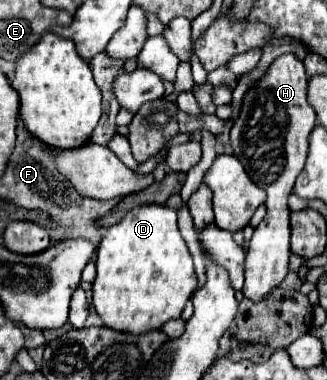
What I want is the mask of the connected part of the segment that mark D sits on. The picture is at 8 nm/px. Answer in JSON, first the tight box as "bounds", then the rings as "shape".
{"bounds":[93,204,197,334],"shape":[[[141,204],[131,208],[103,236],[97,248],[97,278],[93,282],[93,306],[105,326],[121,332],[143,334],[161,328],[167,320],[179,318],[187,300],[197,290],[197,274],[191,252],[177,224],[177,210],[165,204]]]}

